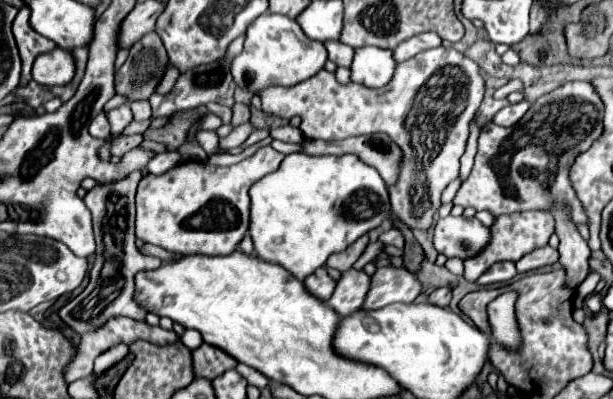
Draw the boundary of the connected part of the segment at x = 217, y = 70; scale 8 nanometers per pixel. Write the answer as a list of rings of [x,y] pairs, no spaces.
[[[242,36],[236,38],[224,60],[218,60],[214,64],[204,64],[204,66],[196,66],[190,68],[186,72],[182,72],[174,84],[174,88],[168,94],[152,94],[150,96],[150,105],[152,108],[152,116],[170,116],[174,112],[184,112],[184,110],[194,110],[198,106],[206,106],[208,102],[218,102],[224,106],[232,106],[234,104],[234,80],[230,76],[230,60],[232,56],[236,56],[242,50]]]

